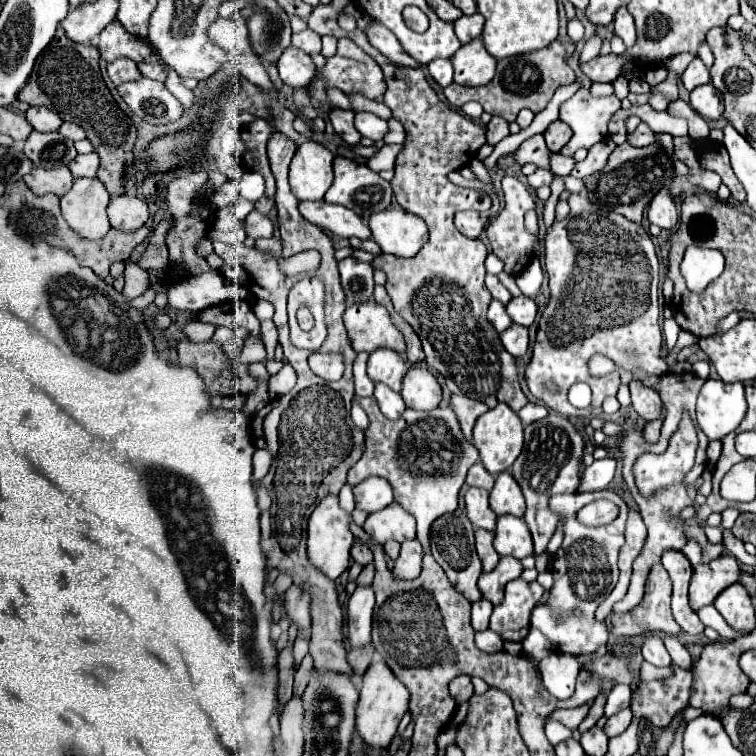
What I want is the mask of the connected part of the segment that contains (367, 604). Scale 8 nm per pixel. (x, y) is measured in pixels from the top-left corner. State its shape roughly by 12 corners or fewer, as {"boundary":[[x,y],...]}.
{"boundary":[[360,585],[348,601],[348,639],[366,645],[374,589]]}

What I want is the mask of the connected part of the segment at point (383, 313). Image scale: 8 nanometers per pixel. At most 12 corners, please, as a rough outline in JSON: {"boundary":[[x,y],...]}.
{"boundary":[[374,299],[344,311],[356,351],[406,341],[384,305]]}

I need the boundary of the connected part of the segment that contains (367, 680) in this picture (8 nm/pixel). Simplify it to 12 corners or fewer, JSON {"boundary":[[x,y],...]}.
{"boundary":[[384,661],[362,677],[356,731],[386,749],[410,691]]}

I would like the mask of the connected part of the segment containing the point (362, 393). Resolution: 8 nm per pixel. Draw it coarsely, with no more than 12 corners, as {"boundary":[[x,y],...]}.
{"boundary":[[366,369],[356,377],[356,397],[370,397],[374,383]]}

